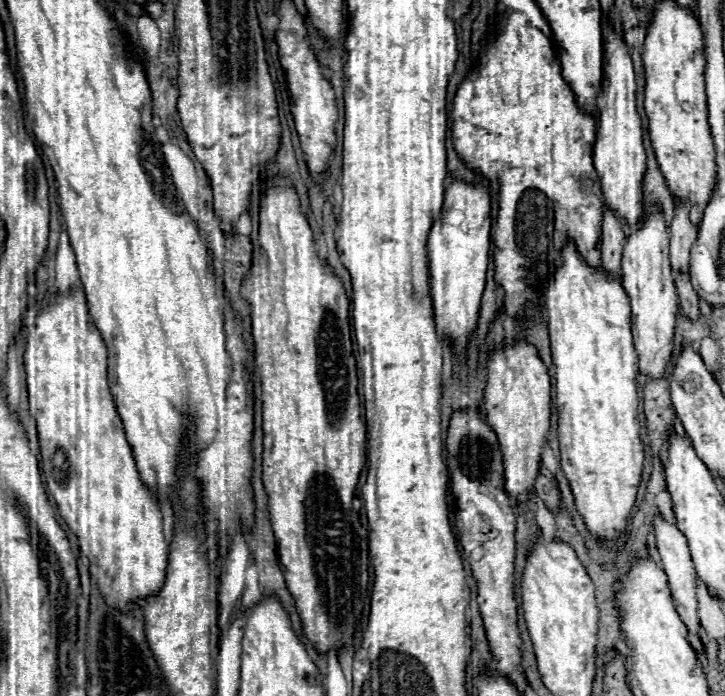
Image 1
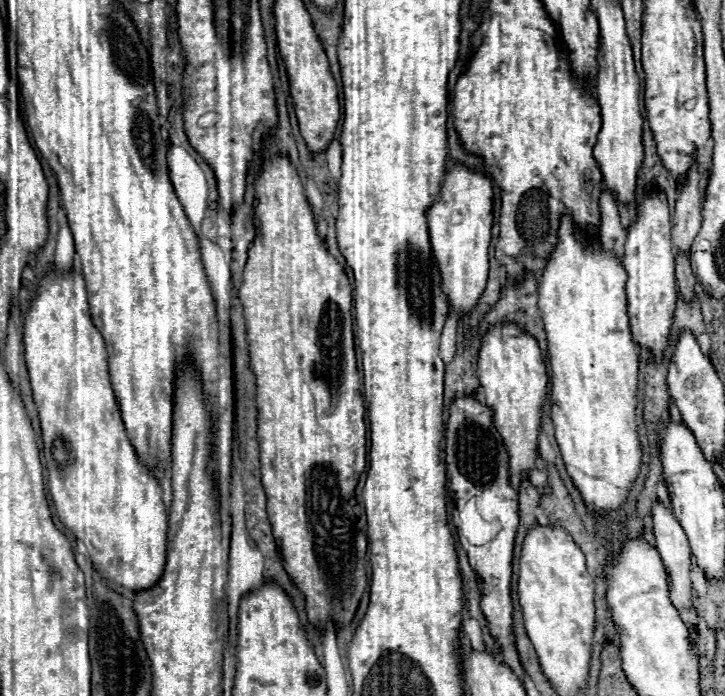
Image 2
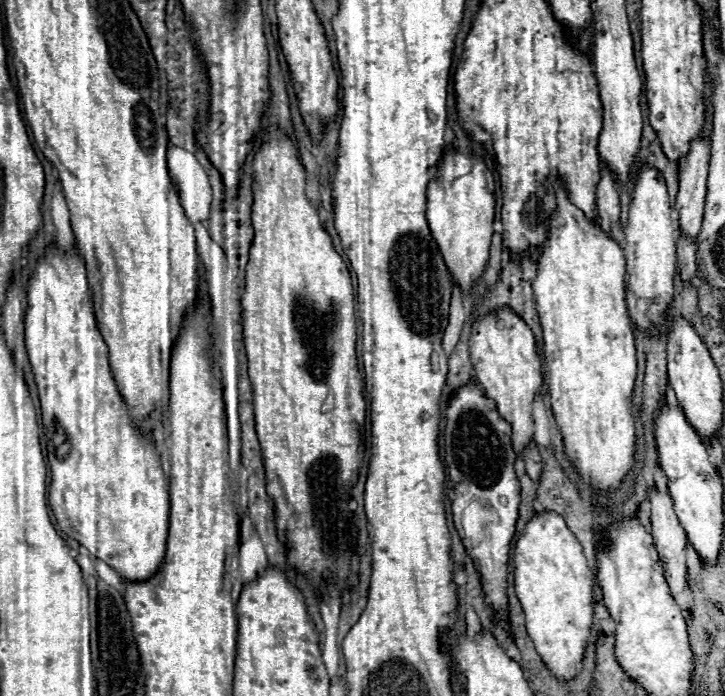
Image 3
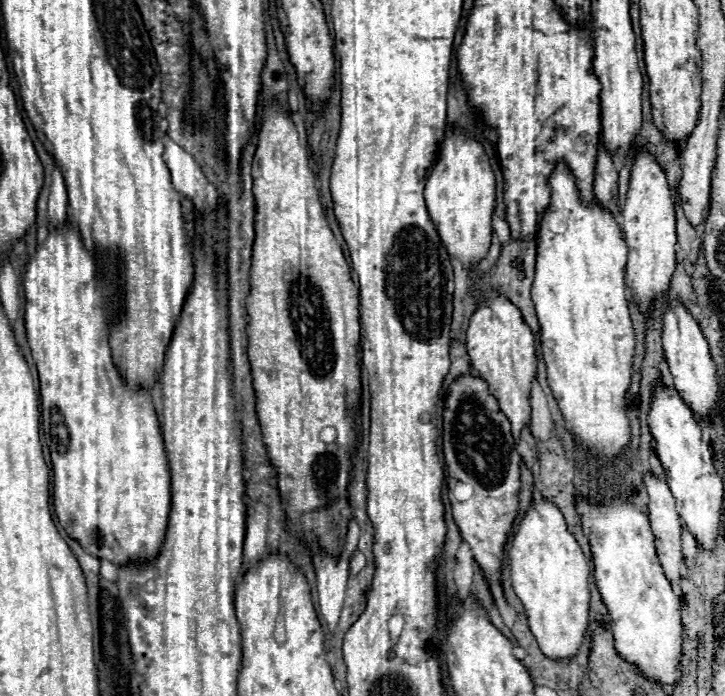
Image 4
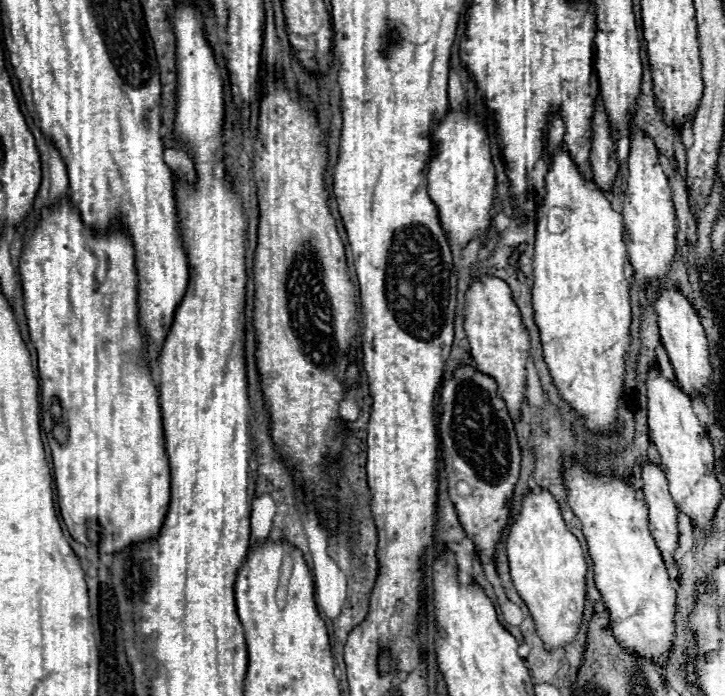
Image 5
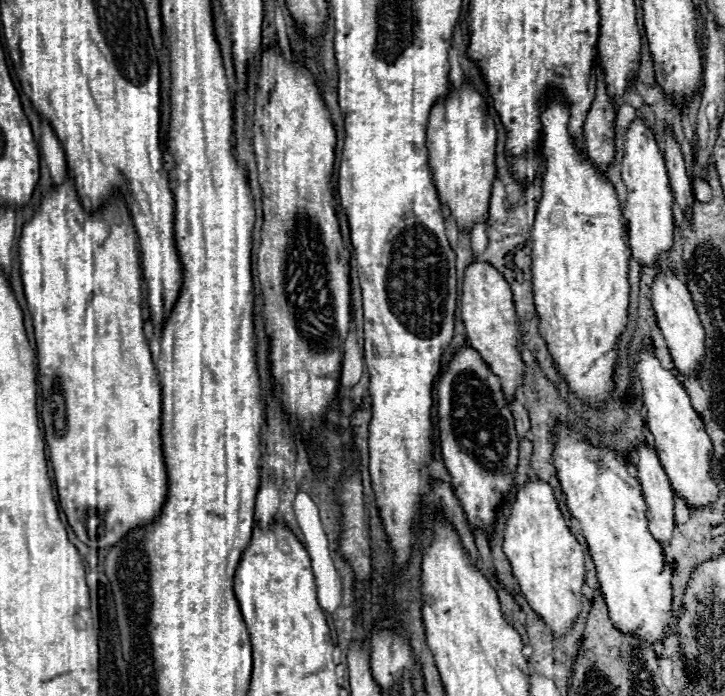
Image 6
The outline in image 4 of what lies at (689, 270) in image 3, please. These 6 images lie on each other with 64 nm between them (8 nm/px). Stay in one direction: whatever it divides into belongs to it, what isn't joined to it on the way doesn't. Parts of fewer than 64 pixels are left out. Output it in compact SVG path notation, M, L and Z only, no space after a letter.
M680 198L676 200L676 222L678 222L678 244L680 244L680 252L684 254L684 258L690 260L690 264L694 264L696 258L698 258L702 240L698 238L698 234L694 232L694 228L688 224L688 220L684 218Z

